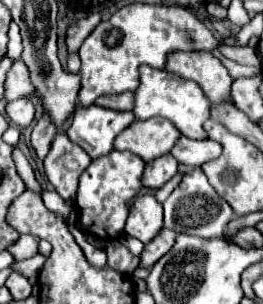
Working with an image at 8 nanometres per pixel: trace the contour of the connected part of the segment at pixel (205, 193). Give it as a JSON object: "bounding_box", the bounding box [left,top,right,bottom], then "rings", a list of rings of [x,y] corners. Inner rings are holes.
{"bounding_box":[163,168,233,238],"rings":[[[195,168],[193,172],[187,172],[179,186],[169,194],[169,198],[163,202],[165,208],[165,228],[183,232],[183,234],[193,234],[201,238],[215,238],[223,236],[229,220],[233,218],[231,206],[213,190],[205,174]]]}

